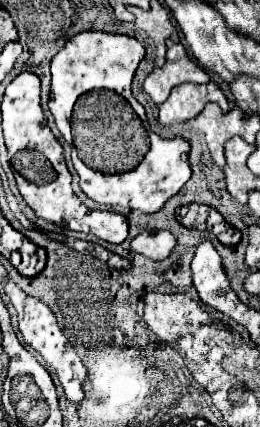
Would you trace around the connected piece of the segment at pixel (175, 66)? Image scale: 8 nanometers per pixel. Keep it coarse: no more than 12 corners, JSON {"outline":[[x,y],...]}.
{"outline":[[168,42],[166,64],[154,68],[144,90],[162,104],[182,82],[210,76],[178,42]]}

